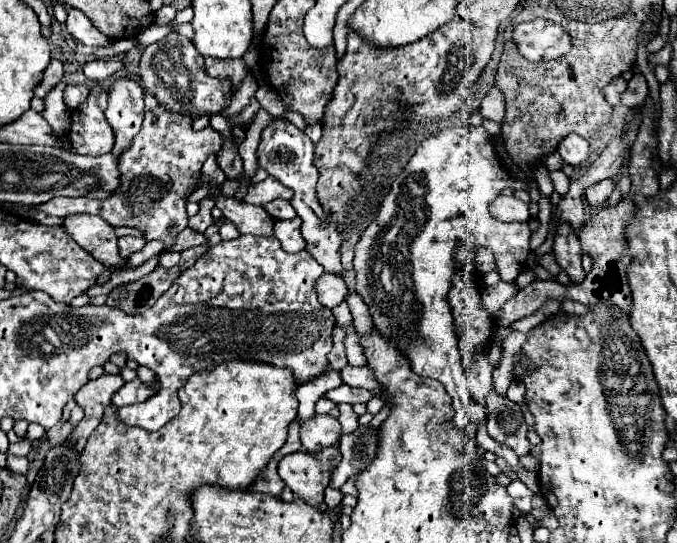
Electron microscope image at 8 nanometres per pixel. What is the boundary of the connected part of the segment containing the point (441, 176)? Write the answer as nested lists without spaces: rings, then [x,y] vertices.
[[[459,126],[453,129],[439,131],[431,135],[427,141],[423,141],[415,155],[409,159],[401,175],[391,185],[391,191],[381,201],[377,217],[371,221],[371,225],[361,233],[357,245],[355,245],[355,273],[357,273],[357,293],[363,297],[365,305],[369,307],[369,313],[373,317],[375,331],[389,339],[411,363],[413,371],[423,377],[437,379],[443,383],[447,393],[453,397],[453,409],[455,417],[453,423],[459,431],[465,431],[465,427],[479,427],[485,421],[485,407],[469,395],[467,387],[467,371],[463,367],[463,355],[459,349],[459,337],[455,333],[453,315],[449,307],[449,291],[457,273],[457,251],[461,243],[473,243],[479,247],[487,247],[493,251],[497,273],[501,275],[501,281],[515,281],[521,273],[521,267],[525,267],[529,257],[530,238],[527,222],[501,223],[495,221],[489,223],[489,231],[481,231],[481,235],[469,235],[465,229],[465,221],[483,221],[489,219],[489,205],[504,188],[525,189],[523,183],[513,179],[509,171],[503,167],[492,136],[483,126]]]

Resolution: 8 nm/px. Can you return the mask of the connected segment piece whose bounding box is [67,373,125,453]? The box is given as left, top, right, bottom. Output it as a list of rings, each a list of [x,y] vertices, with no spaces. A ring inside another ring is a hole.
[[[101,375],[99,379],[95,381],[89,381],[85,383],[77,395],[75,395],[75,401],[79,407],[83,407],[85,411],[85,417],[83,421],[75,427],[75,431],[69,435],[67,439],[67,447],[71,447],[75,453],[83,451],[85,443],[87,443],[87,437],[97,429],[97,425],[101,423],[103,419],[103,411],[107,405],[111,405],[111,395],[123,387],[123,379],[121,375]]]

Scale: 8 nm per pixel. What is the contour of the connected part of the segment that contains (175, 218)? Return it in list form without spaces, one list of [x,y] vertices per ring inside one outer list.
[[[157,107],[153,111],[145,111],[141,131],[135,135],[131,147],[119,159],[121,187],[117,187],[117,191],[113,191],[113,195],[109,195],[107,199],[57,197],[37,207],[25,207],[25,205],[5,205],[5,207],[15,211],[17,215],[25,215],[29,211],[41,211],[57,217],[65,217],[69,213],[99,215],[115,227],[127,225],[139,229],[147,241],[161,239],[165,243],[165,249],[171,251],[177,235],[189,223],[185,207],[187,207],[187,197],[197,183],[199,171],[211,153],[213,155],[221,153],[223,141],[225,141],[223,135],[217,133],[213,127],[205,127],[203,131],[193,131],[189,115],[169,113],[163,107]]]

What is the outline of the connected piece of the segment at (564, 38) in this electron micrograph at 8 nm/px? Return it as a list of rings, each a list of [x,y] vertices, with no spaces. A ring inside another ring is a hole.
[[[545,19],[517,25],[513,41],[517,43],[521,55],[529,61],[557,59],[571,49],[571,37],[557,23]]]

